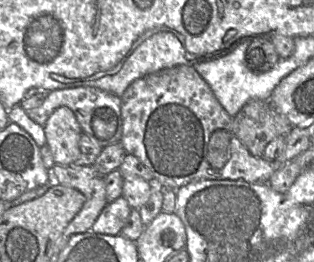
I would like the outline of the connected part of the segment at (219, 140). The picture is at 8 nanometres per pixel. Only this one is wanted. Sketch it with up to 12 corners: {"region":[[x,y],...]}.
{"region":[[193,66],[132,82],[125,152],[154,184],[268,183]]}

